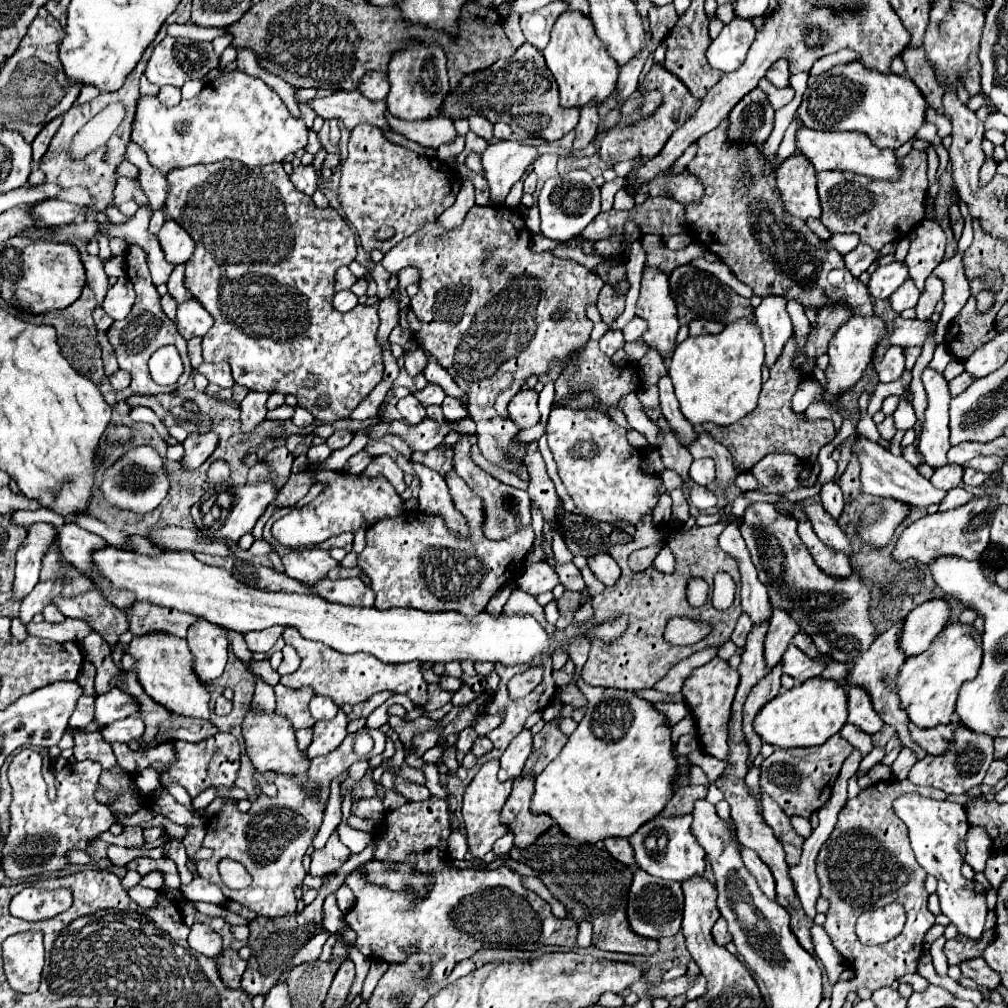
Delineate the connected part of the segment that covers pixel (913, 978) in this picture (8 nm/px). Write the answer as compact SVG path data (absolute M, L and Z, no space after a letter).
M914 973L914 975L902 975L902 977L898 979L898 983L908 983L914 991L922 991L922 989L928 987L928 981L926 981L924 977L920 977L918 973Z

